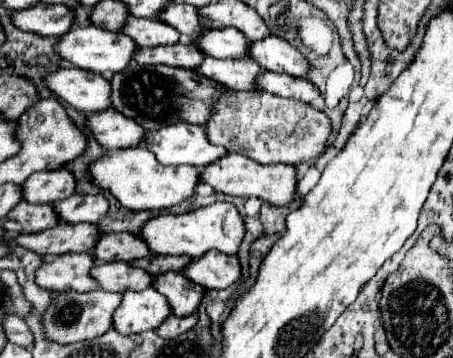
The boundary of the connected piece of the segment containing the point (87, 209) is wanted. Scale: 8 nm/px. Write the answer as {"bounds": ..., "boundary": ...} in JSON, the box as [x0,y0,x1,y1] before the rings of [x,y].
{"bounds":[55,193,109,223],"boundary":[[[75,193],[63,201],[57,201],[55,213],[59,213],[61,223],[97,223],[109,209],[109,203],[103,195],[81,195]]]}

